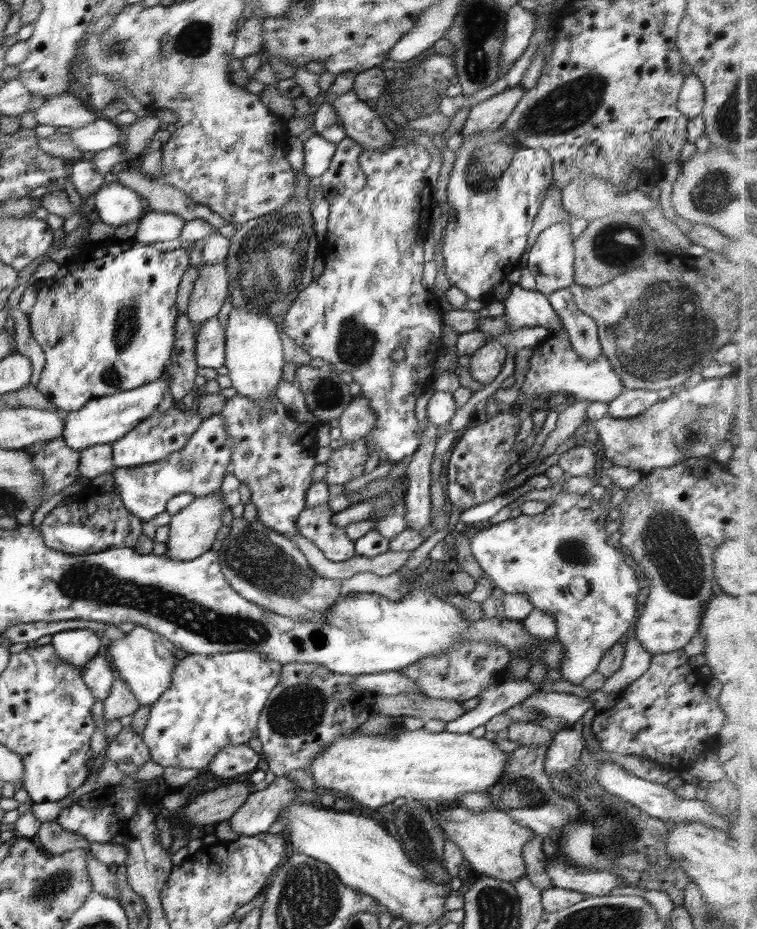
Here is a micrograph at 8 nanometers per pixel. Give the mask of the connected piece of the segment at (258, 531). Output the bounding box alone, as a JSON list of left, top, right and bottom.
[217,517,341,622]

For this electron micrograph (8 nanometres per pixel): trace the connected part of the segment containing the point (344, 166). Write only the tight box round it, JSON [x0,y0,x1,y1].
[316,136,367,203]

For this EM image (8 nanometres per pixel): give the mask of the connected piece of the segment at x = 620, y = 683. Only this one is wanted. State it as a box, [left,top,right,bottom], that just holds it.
[600,636,652,694]

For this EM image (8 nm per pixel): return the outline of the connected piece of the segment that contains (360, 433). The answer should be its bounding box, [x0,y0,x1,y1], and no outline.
[338,395,376,442]

